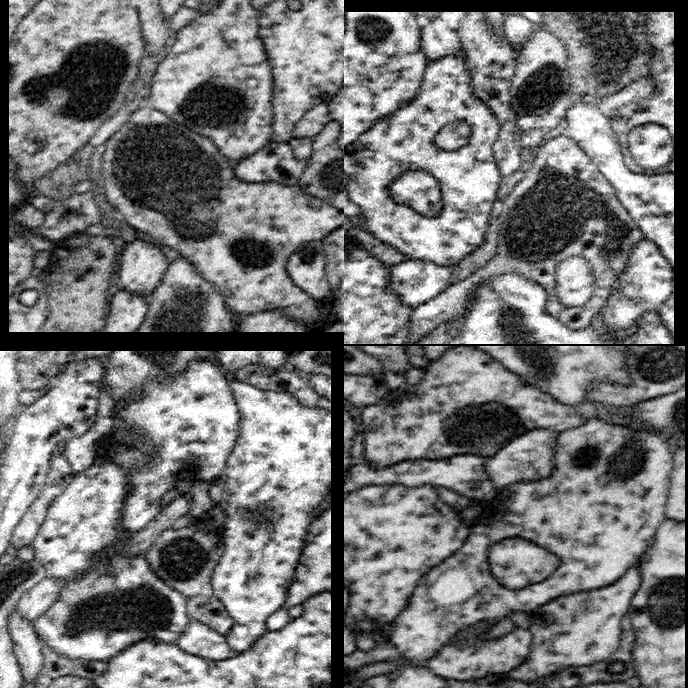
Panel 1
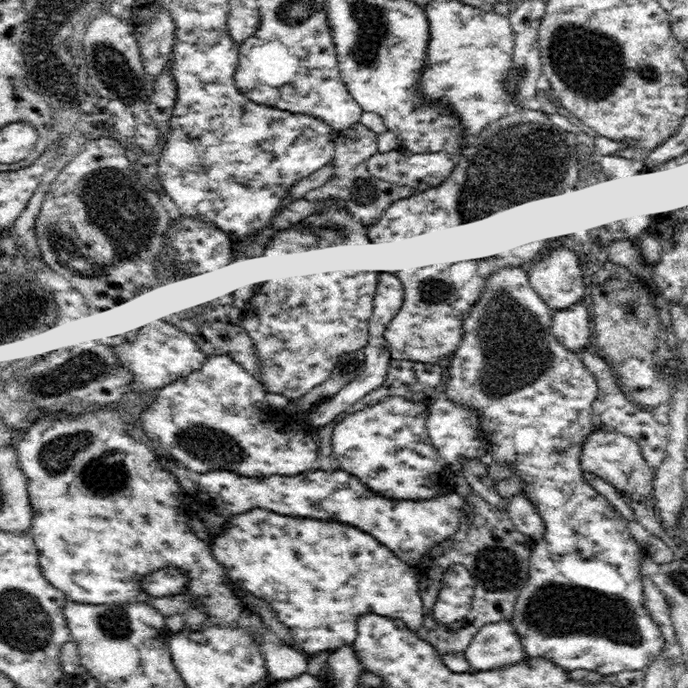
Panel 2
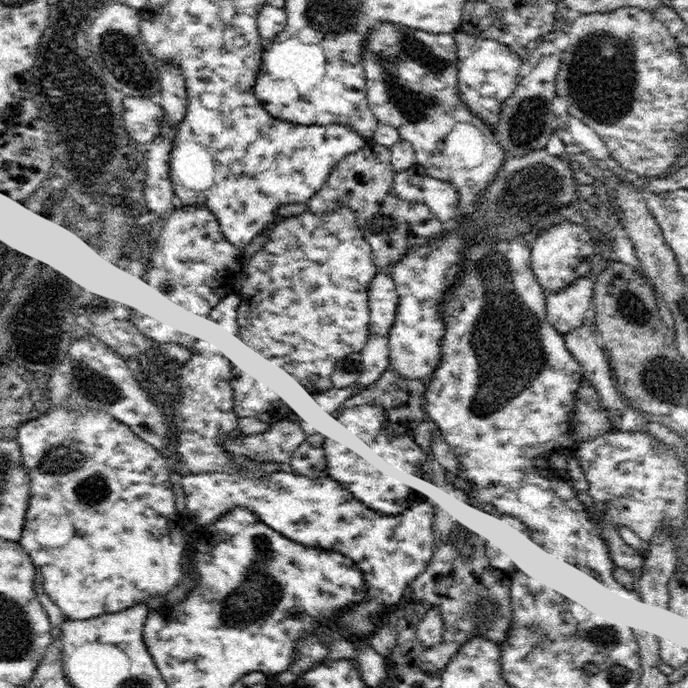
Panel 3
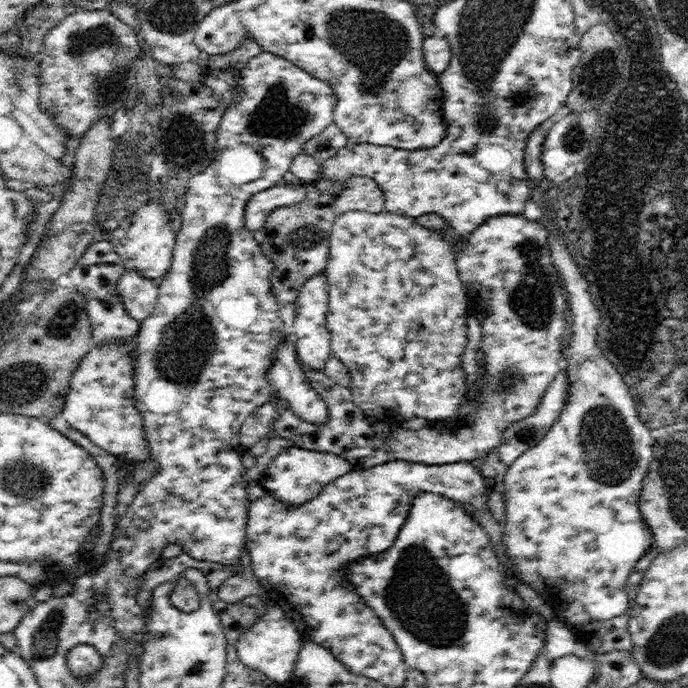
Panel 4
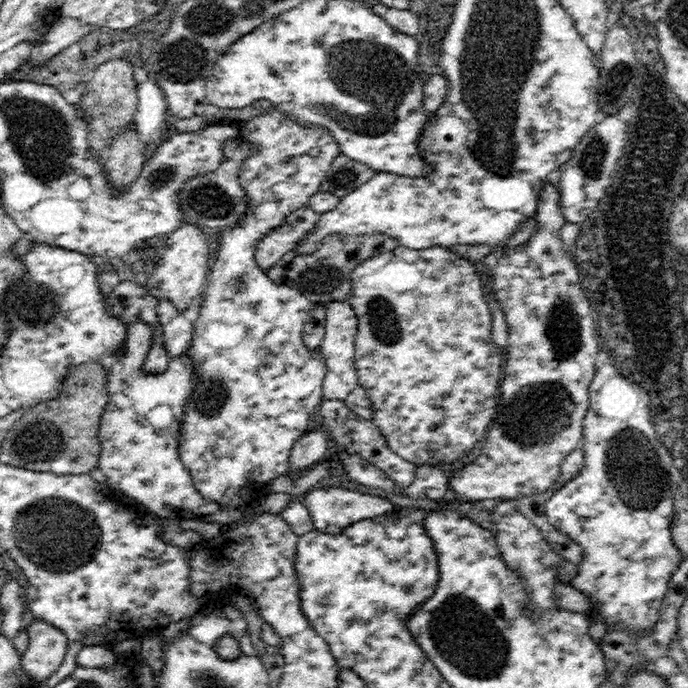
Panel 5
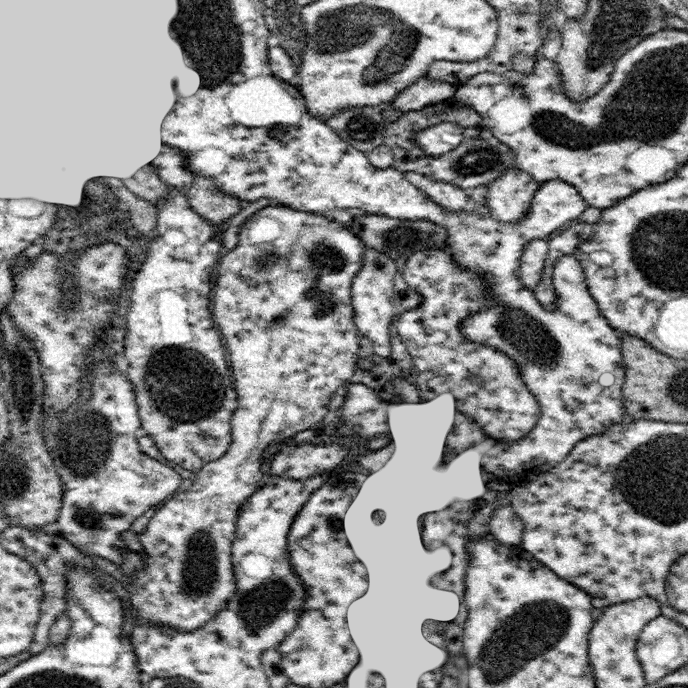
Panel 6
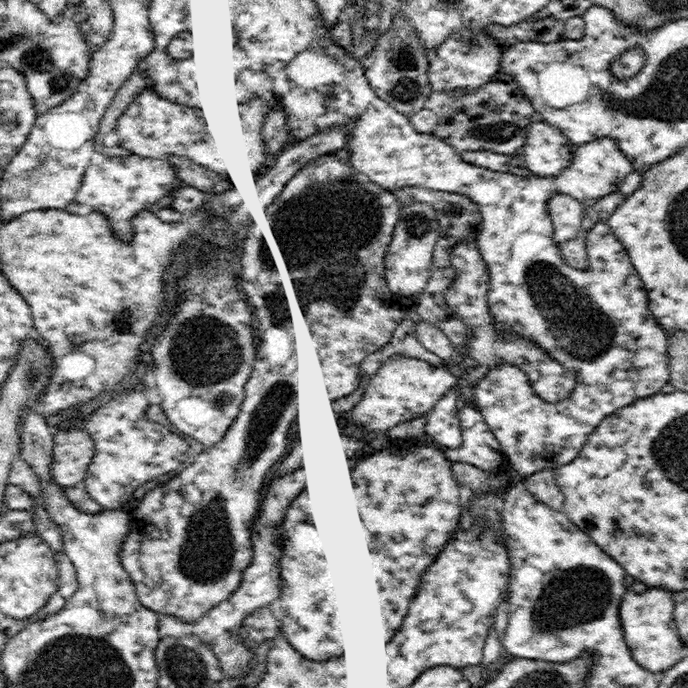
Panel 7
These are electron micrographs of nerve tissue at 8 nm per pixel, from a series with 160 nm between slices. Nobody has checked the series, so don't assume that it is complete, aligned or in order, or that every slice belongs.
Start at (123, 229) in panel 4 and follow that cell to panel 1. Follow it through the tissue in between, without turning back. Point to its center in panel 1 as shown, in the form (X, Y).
(141, 266)

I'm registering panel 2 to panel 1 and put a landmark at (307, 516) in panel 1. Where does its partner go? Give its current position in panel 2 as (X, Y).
(374, 525)

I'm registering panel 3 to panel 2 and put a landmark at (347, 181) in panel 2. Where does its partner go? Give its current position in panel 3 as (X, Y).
(355, 204)

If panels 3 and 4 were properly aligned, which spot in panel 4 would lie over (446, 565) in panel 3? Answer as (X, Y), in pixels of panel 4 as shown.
(229, 552)

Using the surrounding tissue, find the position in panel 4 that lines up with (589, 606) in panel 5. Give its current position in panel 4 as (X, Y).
(547, 578)

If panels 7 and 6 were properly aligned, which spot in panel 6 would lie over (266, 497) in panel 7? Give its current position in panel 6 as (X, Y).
(258, 527)

